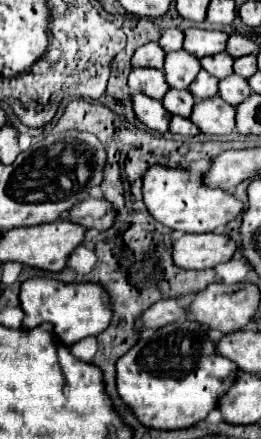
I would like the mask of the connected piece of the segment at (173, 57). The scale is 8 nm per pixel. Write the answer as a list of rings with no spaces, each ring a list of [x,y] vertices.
[[[176,50],[166,54],[164,74],[170,88],[188,88],[188,84],[200,72],[200,60],[184,50]]]

